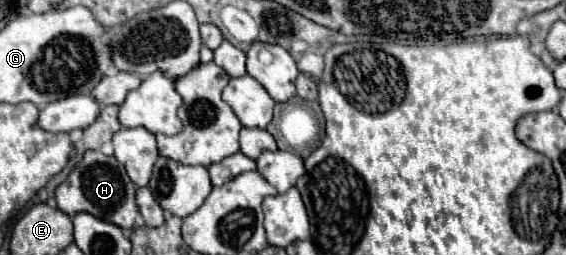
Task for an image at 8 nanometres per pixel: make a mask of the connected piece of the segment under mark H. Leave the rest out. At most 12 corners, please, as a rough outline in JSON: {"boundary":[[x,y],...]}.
{"boundary":[[85,151],[55,189],[69,217],[87,211],[133,229],[135,185],[115,157]]}

